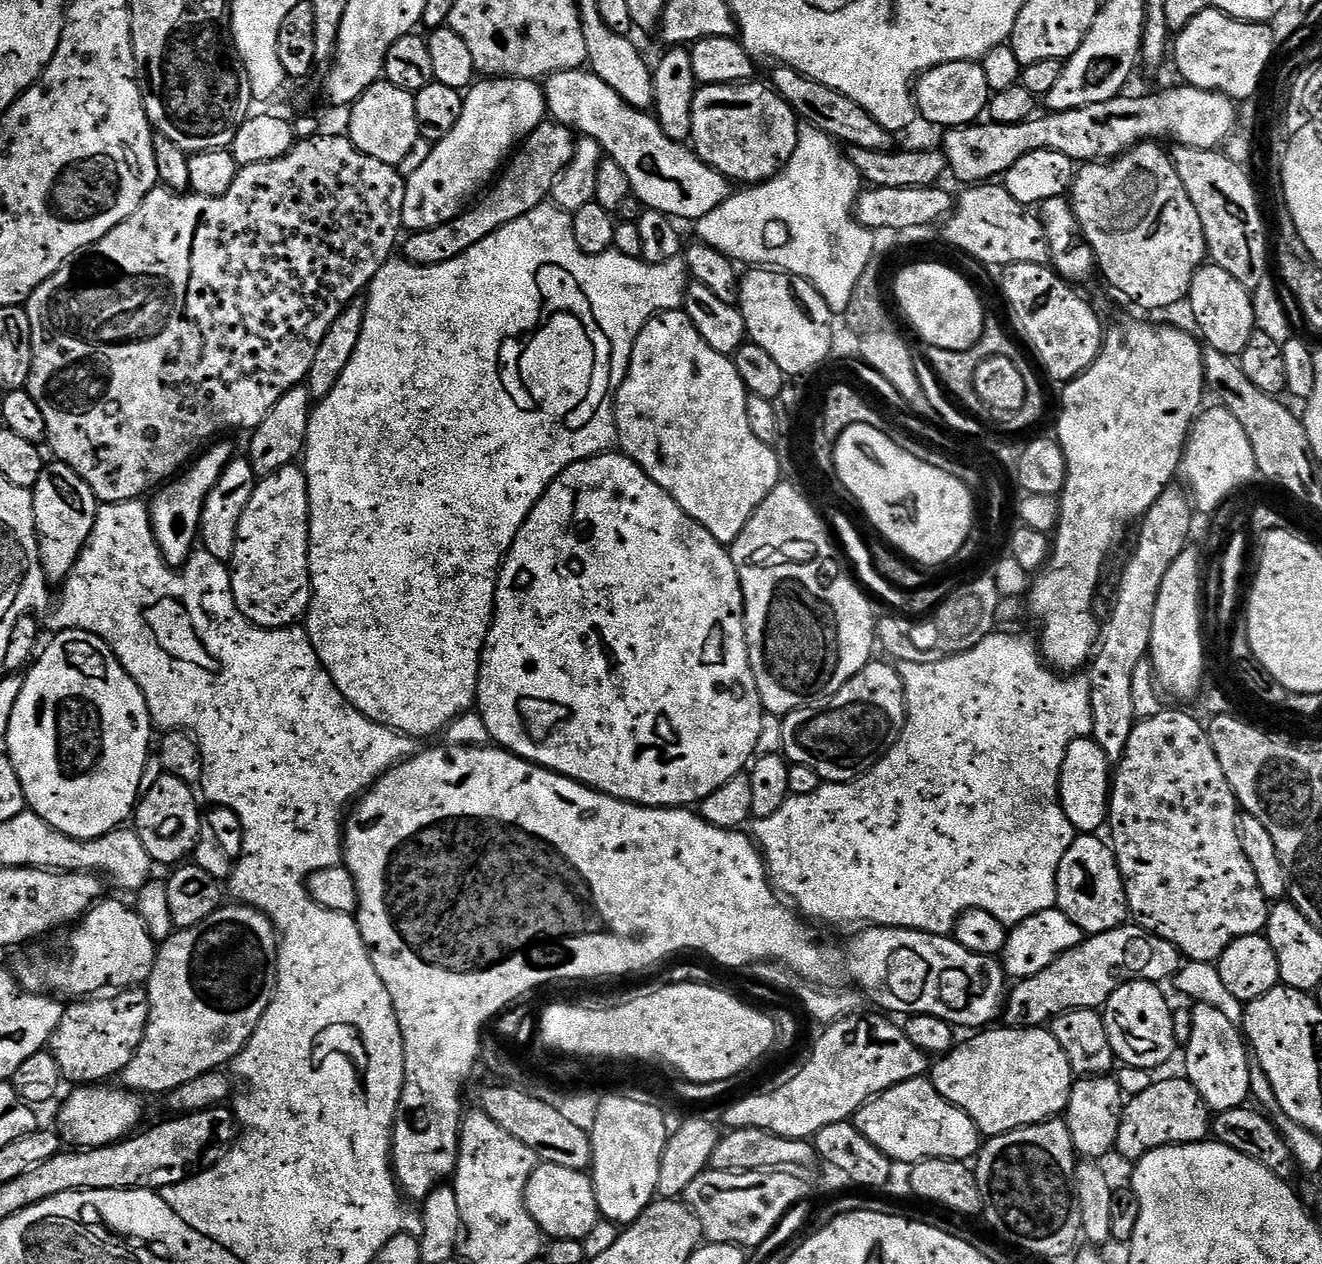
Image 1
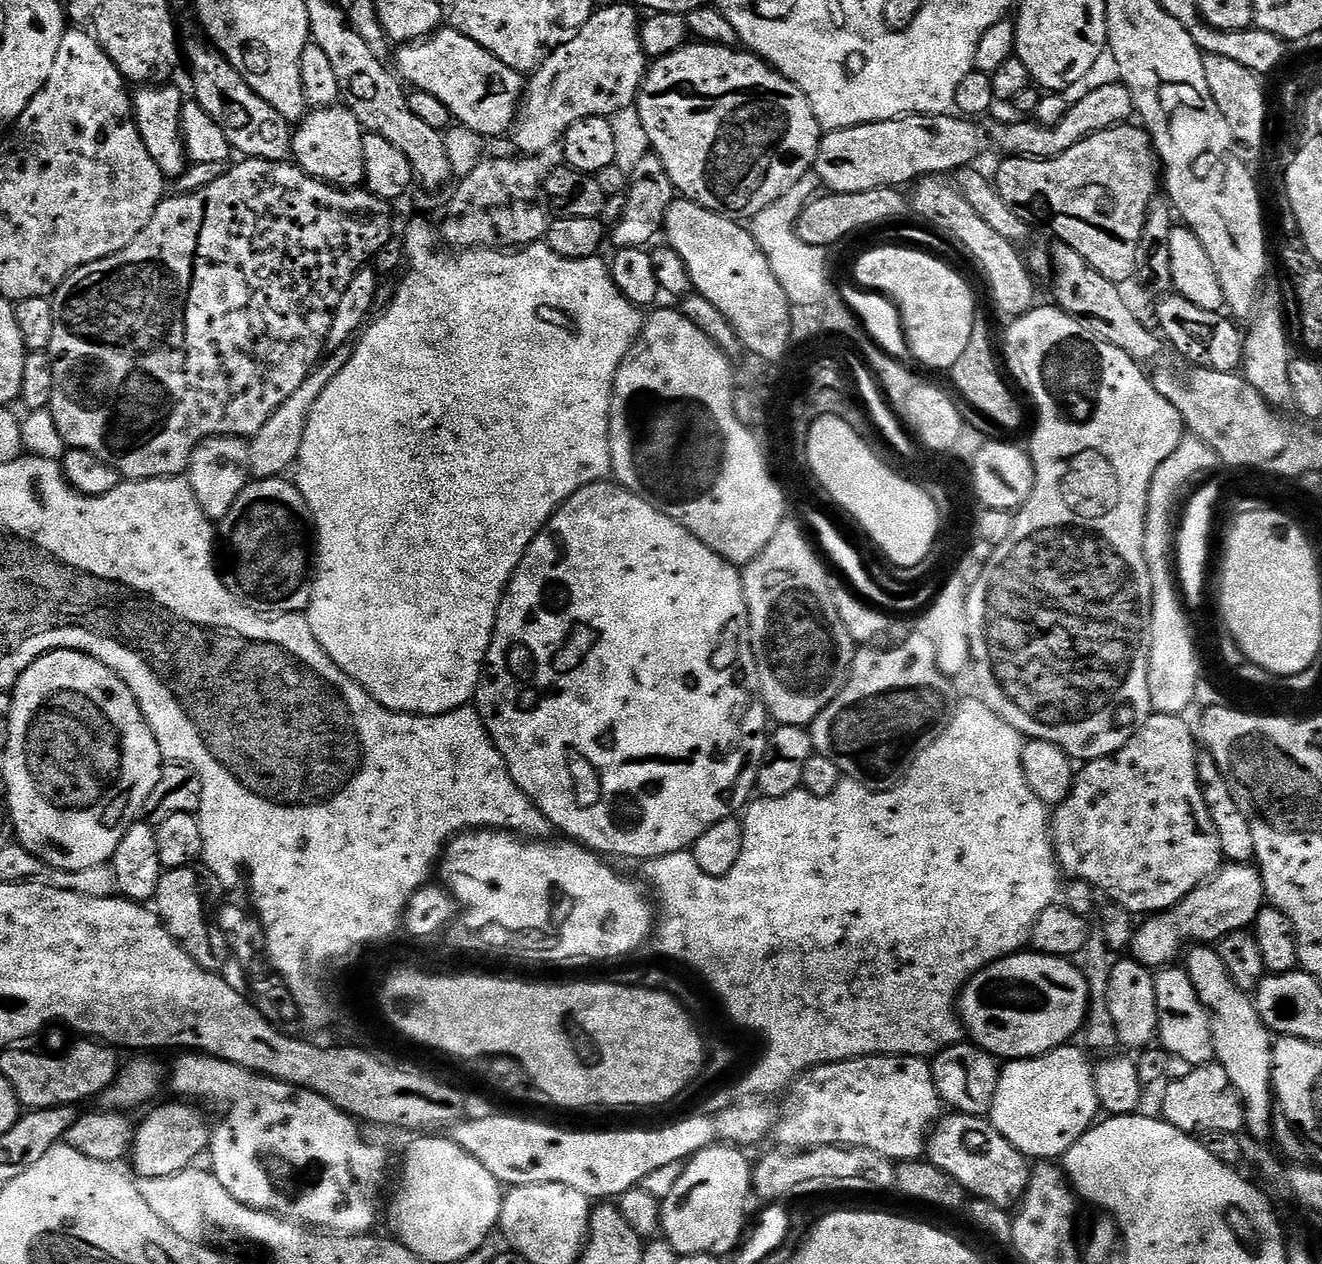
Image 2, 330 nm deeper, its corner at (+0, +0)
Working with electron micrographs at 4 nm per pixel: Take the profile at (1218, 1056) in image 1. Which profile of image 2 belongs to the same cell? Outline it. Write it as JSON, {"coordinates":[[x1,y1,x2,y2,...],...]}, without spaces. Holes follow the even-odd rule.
{"coordinates":[[1180,966,1161,968,1155,973,1156,1001,1158,1002,1158,1026,1156,1035,1159,1047,1168,1051,1169,1056,1177,1056,1194,1066,1211,1064,1216,1059,1212,1041,1212,1017,1202,1006,1194,982,1190,982,1187,972]]}

